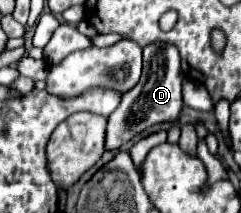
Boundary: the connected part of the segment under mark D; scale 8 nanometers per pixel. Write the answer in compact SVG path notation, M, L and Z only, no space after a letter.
M150 44L150 48L144 48L144 70L140 82L122 96L118 108L108 116L106 150L118 150L154 124L176 122L182 114L182 106L182 70L178 50L168 44Z

